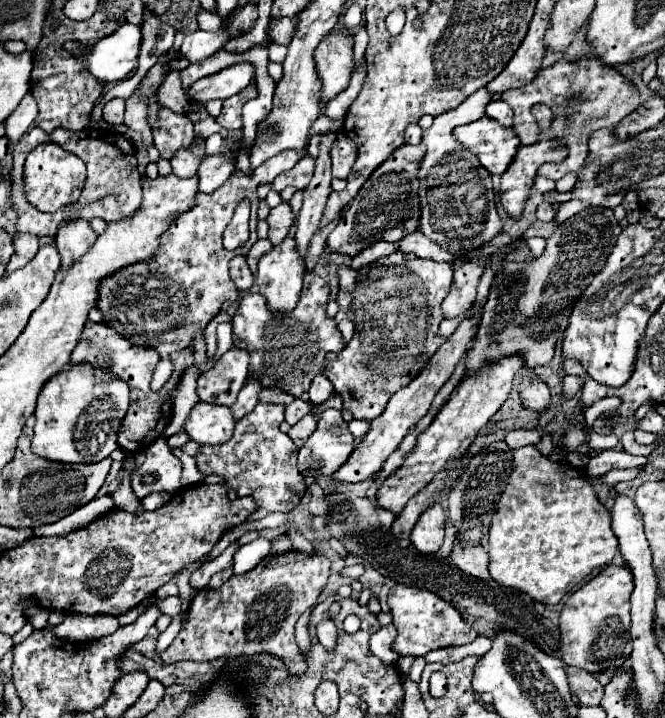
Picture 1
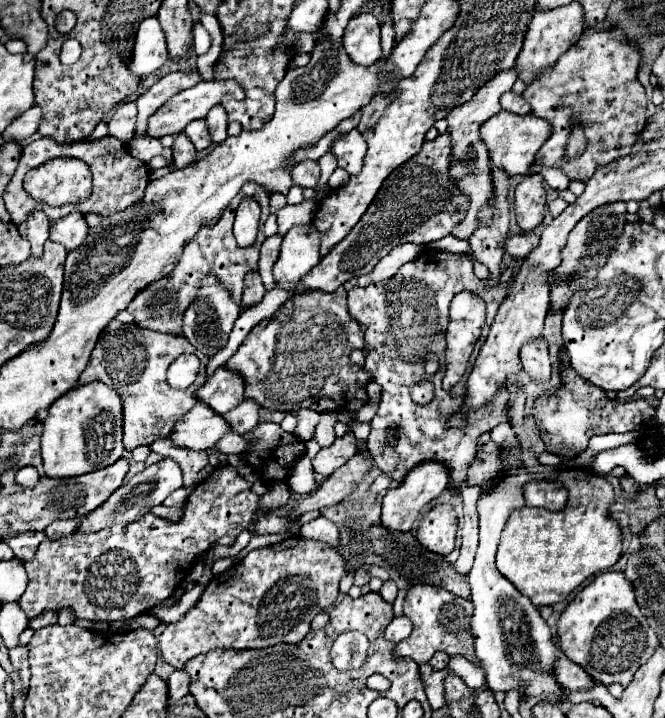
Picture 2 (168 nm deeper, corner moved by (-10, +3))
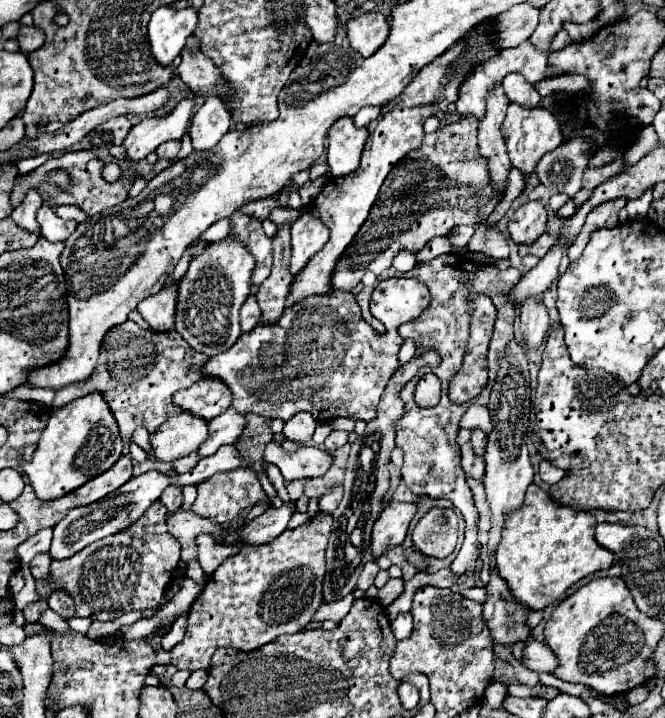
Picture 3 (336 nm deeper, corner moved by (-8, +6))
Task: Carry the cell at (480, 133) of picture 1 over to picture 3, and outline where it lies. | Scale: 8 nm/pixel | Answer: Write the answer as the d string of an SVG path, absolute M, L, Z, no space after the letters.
M514 103L508 105L506 119L502 123L502 135L504 135L506 147L508 147L508 157L510 157L512 165L516 169L520 169L524 175L534 173L534 169L536 169L538 161L542 159L542 155L554 151L564 141L560 123L558 123L558 119L554 117L552 111L548 111L544 107L526 109L526 107L514 105Z

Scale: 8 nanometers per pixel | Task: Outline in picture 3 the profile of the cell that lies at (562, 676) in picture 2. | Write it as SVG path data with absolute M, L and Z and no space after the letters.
M530 641L526 647L524 647L524 655L520 659L522 665L526 665L528 669L532 671L546 671L546 673L554 673L556 665L558 665L558 659L554 657L554 653L546 647L546 643L540 643L540 641Z

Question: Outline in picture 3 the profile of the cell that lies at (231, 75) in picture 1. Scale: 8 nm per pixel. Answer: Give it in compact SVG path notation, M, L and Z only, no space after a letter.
M182 99L176 109L166 117L146 117L142 123L134 125L124 141L128 163L138 163L146 159L160 143L168 139L180 139L192 121L194 99Z

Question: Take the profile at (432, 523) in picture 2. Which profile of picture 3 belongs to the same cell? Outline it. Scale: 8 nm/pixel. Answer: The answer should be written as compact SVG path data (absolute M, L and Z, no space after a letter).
M430 509L412 531L414 547L426 557L448 557L458 539L458 517L452 509Z

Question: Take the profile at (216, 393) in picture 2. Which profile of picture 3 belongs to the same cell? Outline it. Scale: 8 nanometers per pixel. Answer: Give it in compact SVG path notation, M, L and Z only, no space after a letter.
M202 379L192 387L174 393L174 405L178 405L186 413L204 417L206 421L224 413L230 407L230 401L230 389L218 379Z

